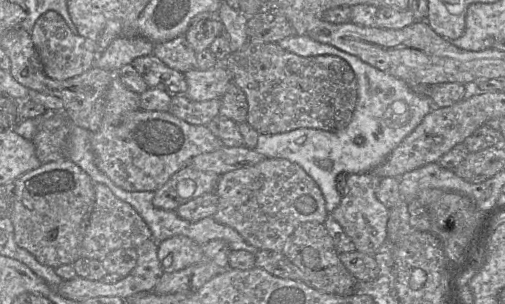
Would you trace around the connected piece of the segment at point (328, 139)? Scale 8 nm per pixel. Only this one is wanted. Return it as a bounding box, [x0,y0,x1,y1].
[254,34,433,213]

